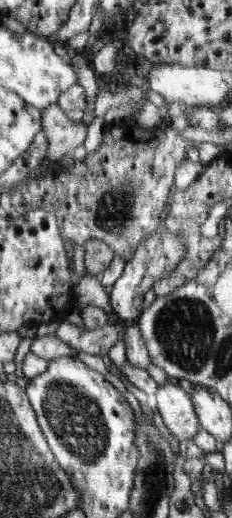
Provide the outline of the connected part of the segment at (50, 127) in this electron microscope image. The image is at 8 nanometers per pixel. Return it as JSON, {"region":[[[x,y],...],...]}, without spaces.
{"region":[[[53,103],[44,109],[43,113],[43,132],[48,141],[47,159],[57,164],[63,156],[70,156],[78,146],[84,144],[87,136],[87,127],[83,122],[72,122],[69,120],[66,111],[64,111],[58,103]]]}

